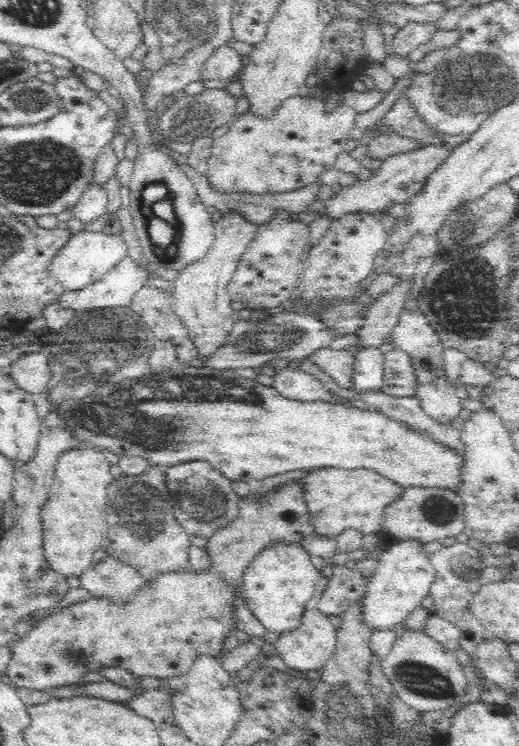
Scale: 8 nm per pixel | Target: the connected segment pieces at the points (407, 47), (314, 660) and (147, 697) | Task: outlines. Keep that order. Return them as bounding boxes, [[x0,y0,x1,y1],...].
[[393,21,437,57],[275,609,338,671],[122,688,172,727]]

